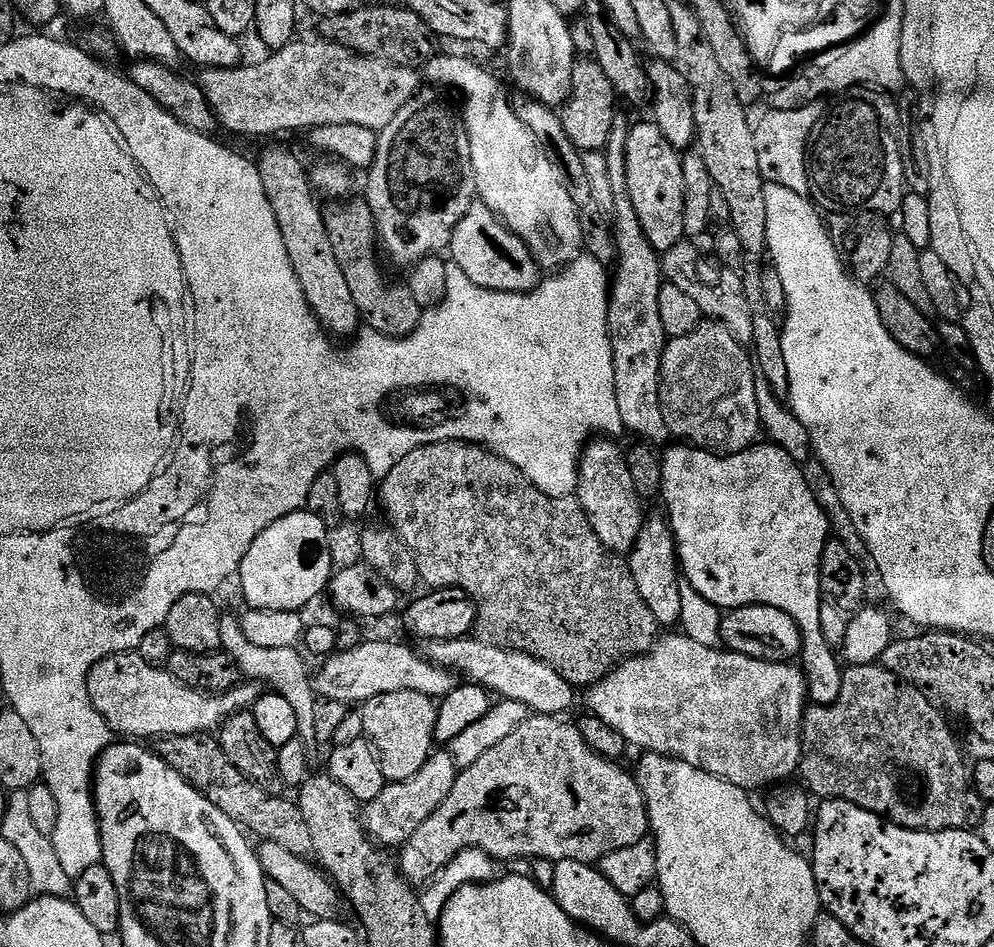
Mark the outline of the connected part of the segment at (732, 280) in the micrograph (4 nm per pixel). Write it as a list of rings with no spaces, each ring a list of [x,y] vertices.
[[[685,238],[679,244],[675,244],[662,256],[662,276],[667,283],[678,286],[678,290],[686,290],[694,302],[698,302],[701,313],[707,319],[724,324],[738,338],[742,345],[751,345],[754,338],[754,318],[750,318],[750,306],[746,302],[746,290],[744,278],[739,271],[721,271],[720,281],[717,284],[707,284],[700,277],[700,268],[696,263],[700,260],[700,252],[695,248],[691,239]]]

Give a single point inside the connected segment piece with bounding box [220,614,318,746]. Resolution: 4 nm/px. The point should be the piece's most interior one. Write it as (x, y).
(286, 672)

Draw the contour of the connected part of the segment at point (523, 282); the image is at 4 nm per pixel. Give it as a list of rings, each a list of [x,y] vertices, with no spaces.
[[[482,202],[473,203],[466,218],[462,218],[462,222],[458,222],[452,235],[450,260],[451,263],[458,266],[458,270],[462,270],[462,274],[466,274],[466,278],[470,278],[470,282],[474,282],[474,286],[482,286],[486,290],[532,292],[542,279],[540,264],[533,258],[531,250],[524,245],[522,238],[515,236]]]

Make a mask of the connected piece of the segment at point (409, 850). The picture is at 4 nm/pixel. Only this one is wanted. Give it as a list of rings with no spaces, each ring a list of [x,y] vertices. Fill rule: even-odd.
[[[529,715],[528,720],[522,722],[522,726],[518,726],[518,730],[514,730],[514,734],[510,734],[510,738],[502,738],[502,742],[498,742],[498,746],[493,746],[491,750],[486,750],[486,754],[482,754],[482,758],[478,758],[478,762],[474,762],[457,775],[454,782],[454,790],[450,790],[449,796],[446,797],[446,802],[442,802],[442,806],[438,806],[438,810],[434,810],[434,814],[430,814],[430,818],[426,818],[426,822],[422,822],[422,826],[418,826],[416,833],[399,849],[398,863],[400,871],[408,879],[409,884],[413,886],[427,885],[428,881],[435,878],[459,852],[467,848],[481,848],[482,851],[490,854],[493,860],[497,862],[503,862],[503,860],[526,860],[526,862],[533,862],[538,859],[548,859],[553,862],[558,860],[577,860],[578,862],[595,865],[612,851],[622,850],[626,846],[632,846],[636,842],[642,842],[646,839],[650,832],[648,807],[644,801],[642,790],[636,785],[635,775],[629,769],[627,772],[626,769],[620,768],[624,766],[621,766],[619,763],[594,754],[594,750],[590,750],[590,746],[586,746],[579,727],[575,723],[567,724],[564,720],[567,719],[560,716]]]

